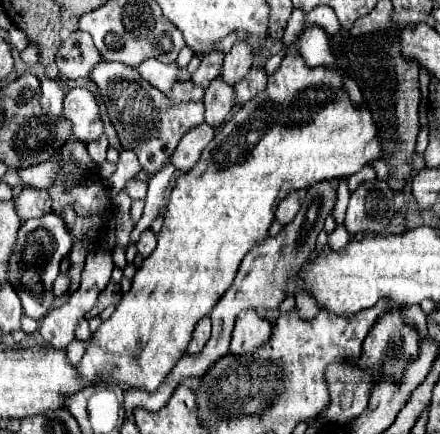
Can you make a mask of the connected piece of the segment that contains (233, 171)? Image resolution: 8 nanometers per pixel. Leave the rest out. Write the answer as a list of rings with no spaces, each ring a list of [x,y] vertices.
[[[292,45],[278,71],[268,77],[266,91],[238,109],[230,121],[216,131],[214,139],[202,151],[200,161],[178,177],[170,193],[164,227],[158,233],[158,247],[136,271],[132,289],[124,293],[114,315],[92,333],[86,353],[76,365],[78,377],[88,383],[118,383],[154,393],[178,357],[186,353],[196,323],[206,317],[216,301],[230,289],[242,259],[254,245],[260,245],[268,237],[280,197],[288,197],[292,189],[304,189],[324,179],[350,177],[380,157],[378,129],[374,127],[370,111],[356,111],[340,77],[330,69],[308,69]]]

